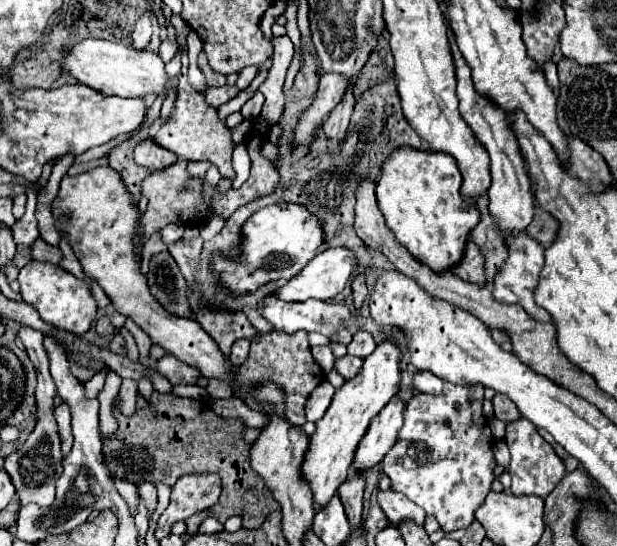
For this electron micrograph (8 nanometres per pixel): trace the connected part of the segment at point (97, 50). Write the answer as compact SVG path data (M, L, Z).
M81 40L77 42L67 56L61 60L61 72L71 74L79 84L85 84L97 92L113 94L113 96L149 96L149 94L161 94L169 92L171 88L177 88L177 78L167 80L165 76L165 64L159 58L159 54L149 50L133 50L131 46L123 46L109 40Z

